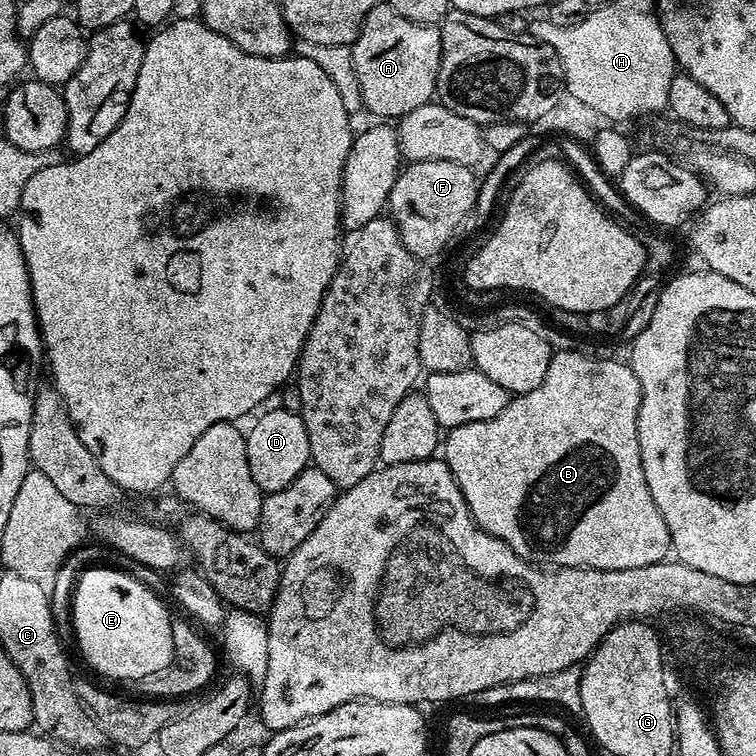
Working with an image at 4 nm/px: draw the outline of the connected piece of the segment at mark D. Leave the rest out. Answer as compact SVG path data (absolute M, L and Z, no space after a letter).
M272 408L269 412L263 412L255 417L256 425L247 429L246 458L250 462L250 474L254 482L258 482L261 492L267 494L290 486L290 482L294 482L294 478L298 478L298 474L309 467L312 455L310 438L306 438L306 426L299 411Z

